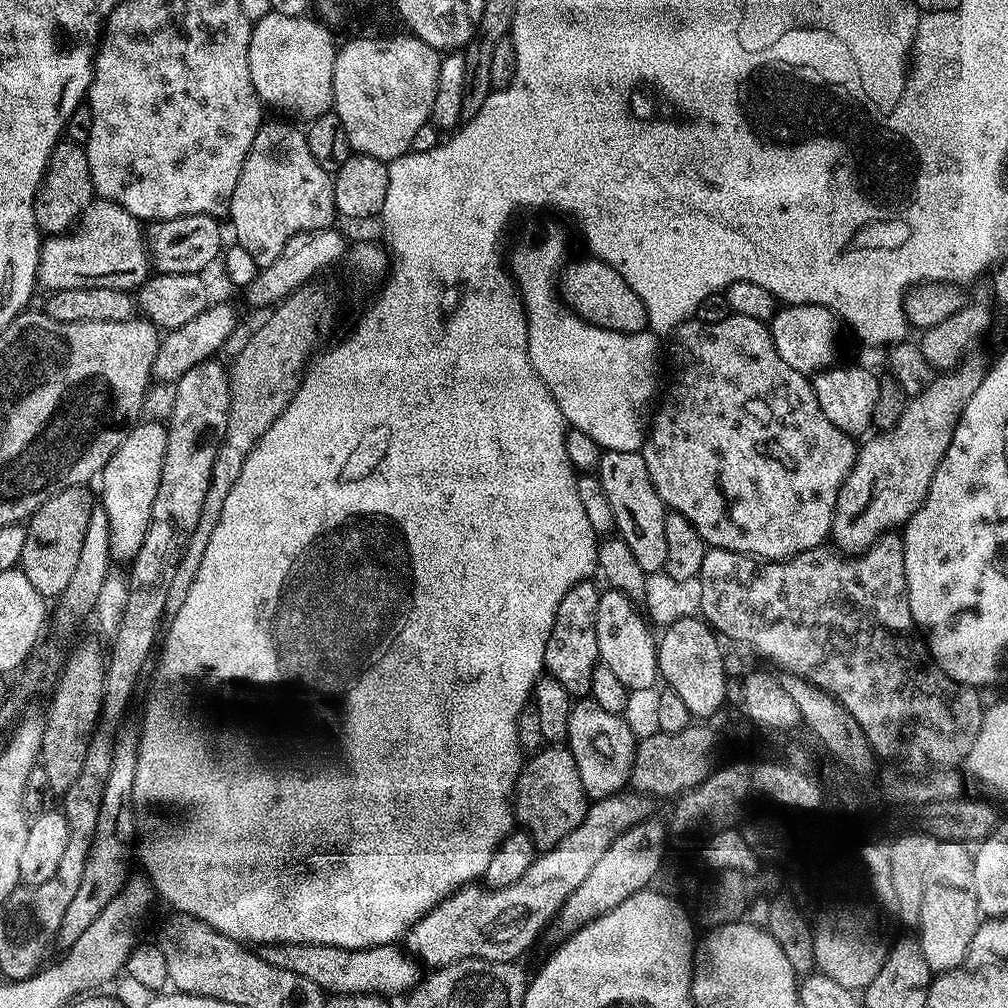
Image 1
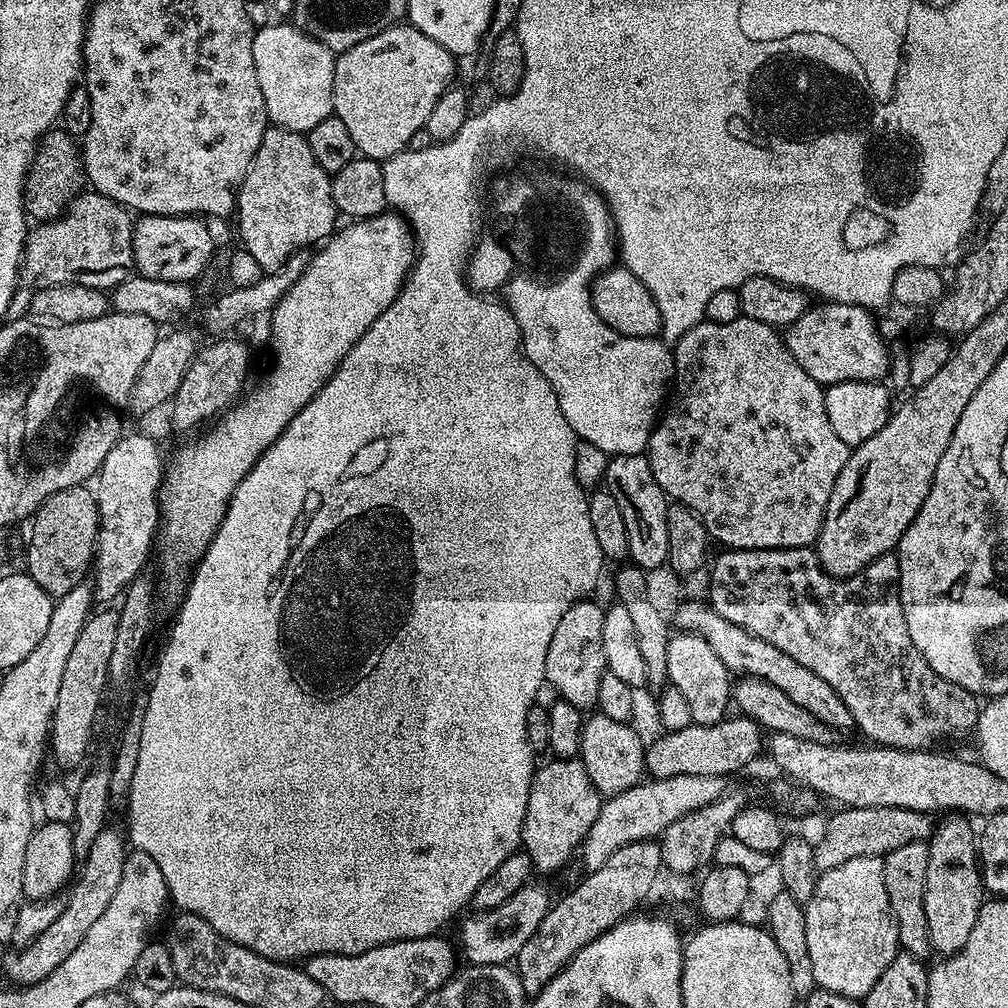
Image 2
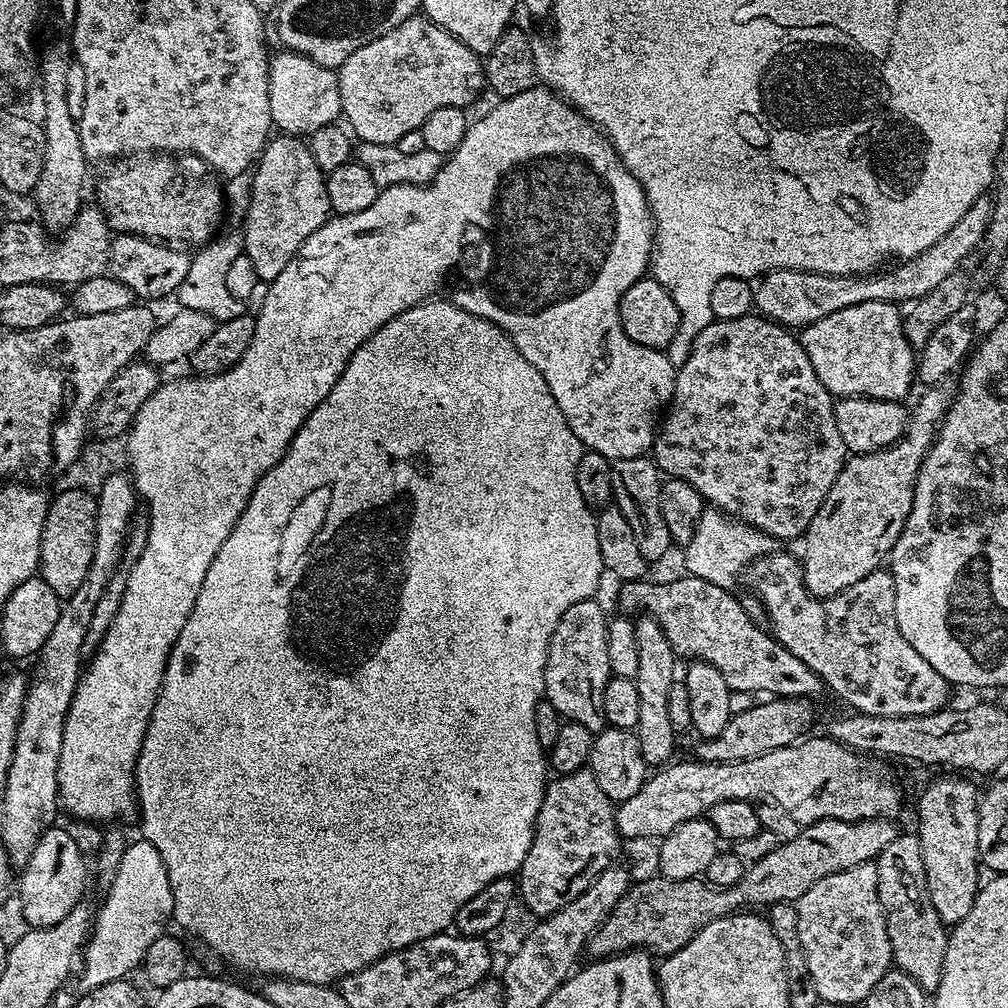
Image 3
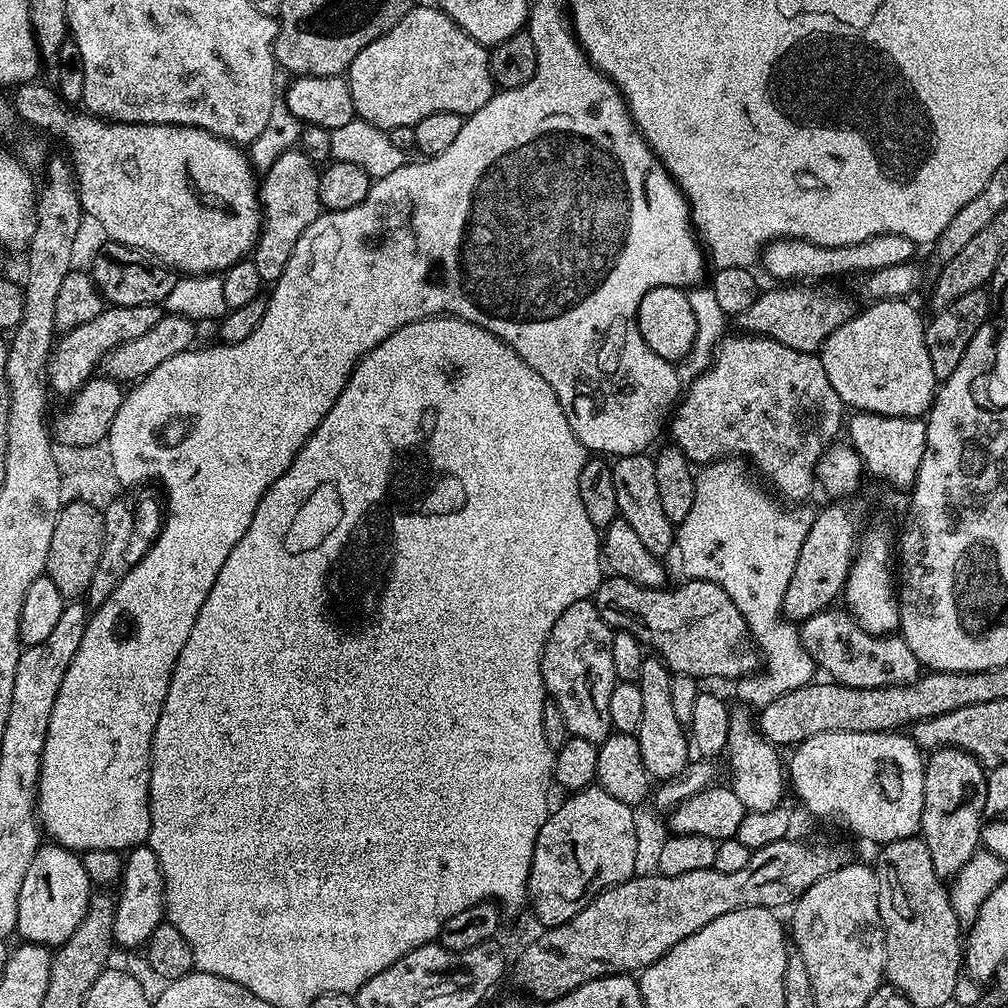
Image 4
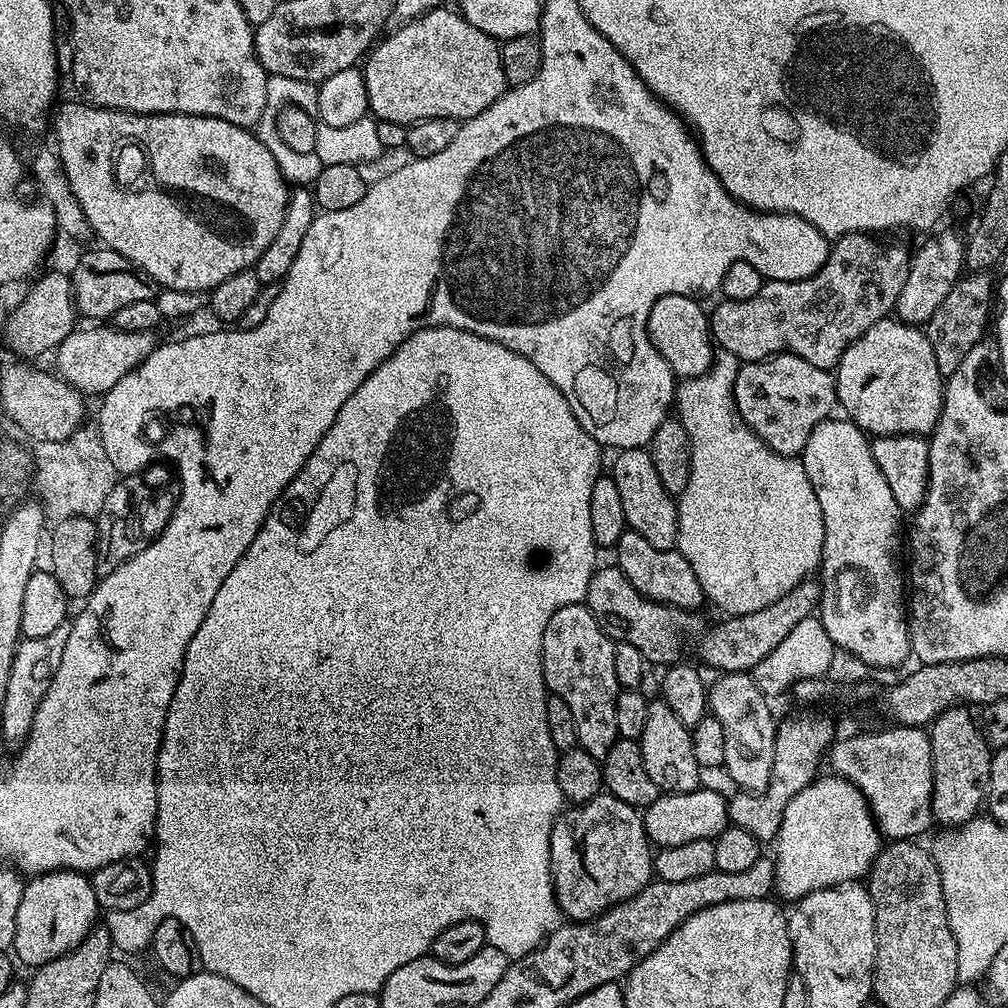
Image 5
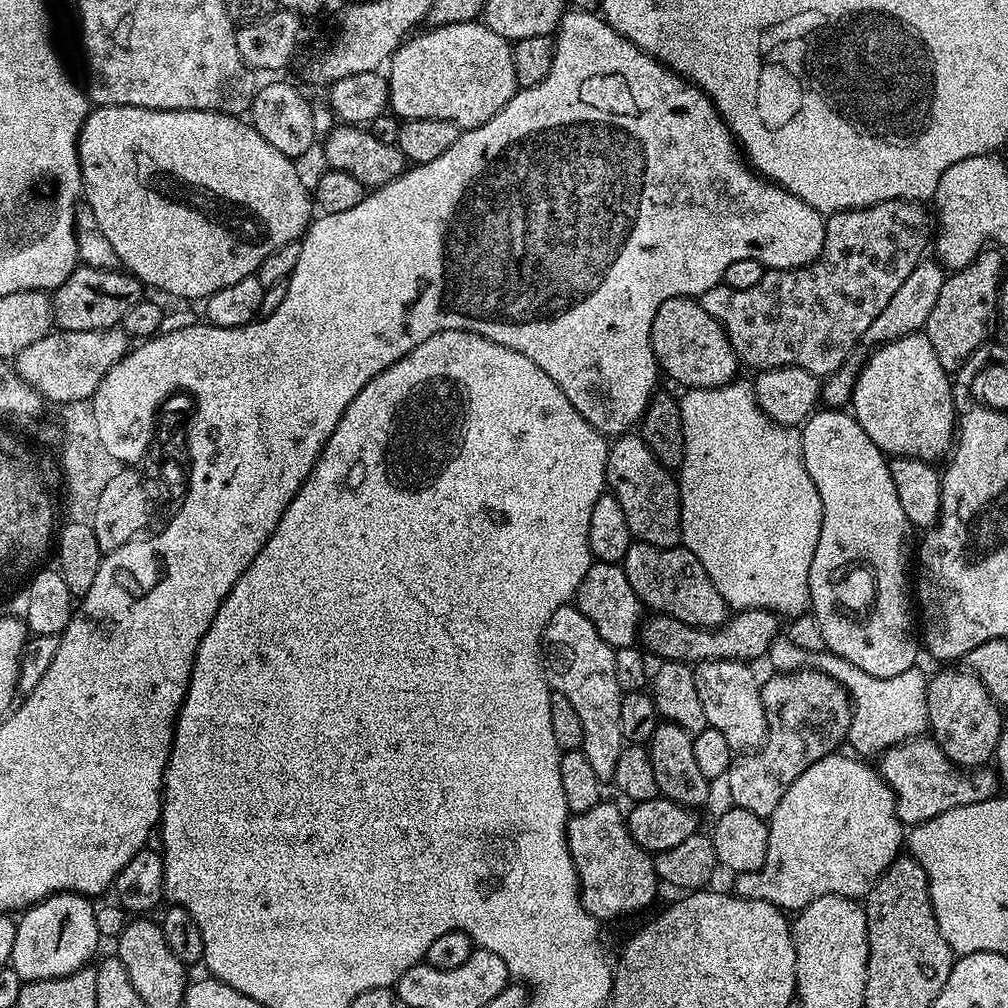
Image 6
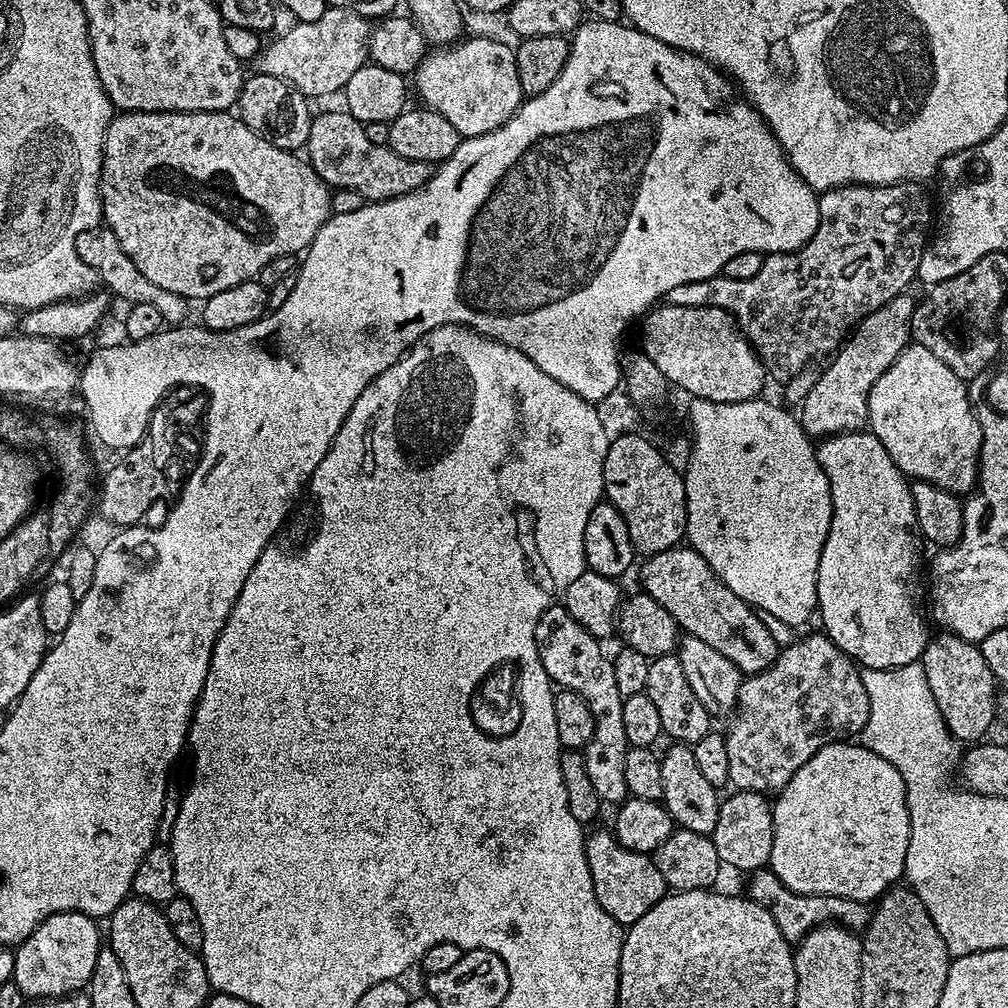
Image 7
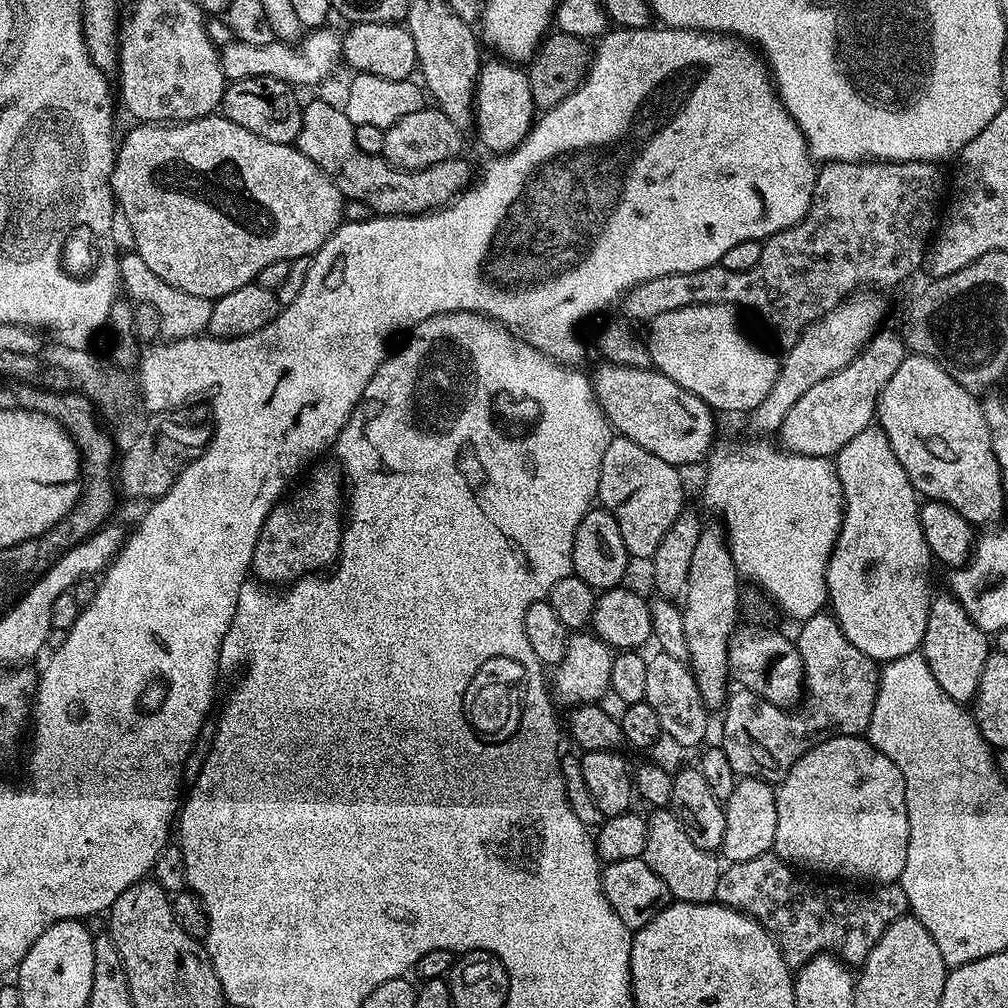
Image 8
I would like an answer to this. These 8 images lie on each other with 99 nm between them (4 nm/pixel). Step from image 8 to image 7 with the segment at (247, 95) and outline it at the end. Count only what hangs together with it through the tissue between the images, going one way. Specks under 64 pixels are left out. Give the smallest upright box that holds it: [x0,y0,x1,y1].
[238,74,314,150]

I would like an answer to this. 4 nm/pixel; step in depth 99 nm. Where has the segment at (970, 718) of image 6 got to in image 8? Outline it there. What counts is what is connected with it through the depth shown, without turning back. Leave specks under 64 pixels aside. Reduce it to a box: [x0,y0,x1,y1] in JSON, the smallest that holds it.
[922,595,990,706]

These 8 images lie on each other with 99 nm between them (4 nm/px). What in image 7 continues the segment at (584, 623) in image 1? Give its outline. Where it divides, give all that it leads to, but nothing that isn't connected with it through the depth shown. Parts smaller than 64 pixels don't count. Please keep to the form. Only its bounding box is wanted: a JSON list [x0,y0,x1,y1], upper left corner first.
[536,603,629,806]

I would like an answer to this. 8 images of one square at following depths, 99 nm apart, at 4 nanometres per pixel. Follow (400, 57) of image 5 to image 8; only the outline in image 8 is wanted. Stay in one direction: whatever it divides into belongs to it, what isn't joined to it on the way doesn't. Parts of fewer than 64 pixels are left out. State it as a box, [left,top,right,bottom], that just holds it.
[474,62,538,154]

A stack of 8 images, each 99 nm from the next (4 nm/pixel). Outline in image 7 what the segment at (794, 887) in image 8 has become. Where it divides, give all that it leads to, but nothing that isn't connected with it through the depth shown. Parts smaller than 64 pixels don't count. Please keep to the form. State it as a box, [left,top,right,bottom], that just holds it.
[747,866,870,942]

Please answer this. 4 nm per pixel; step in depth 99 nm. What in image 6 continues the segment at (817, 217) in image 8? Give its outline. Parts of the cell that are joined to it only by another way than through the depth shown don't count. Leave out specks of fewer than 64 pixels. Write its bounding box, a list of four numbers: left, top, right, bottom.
[698,200,930,378]

